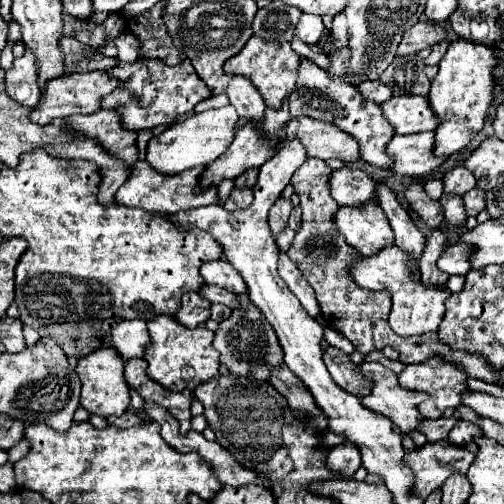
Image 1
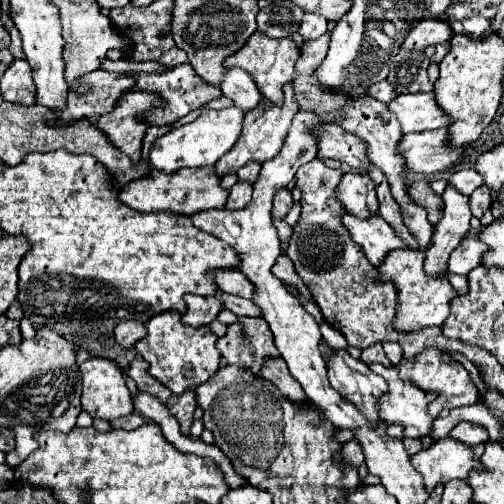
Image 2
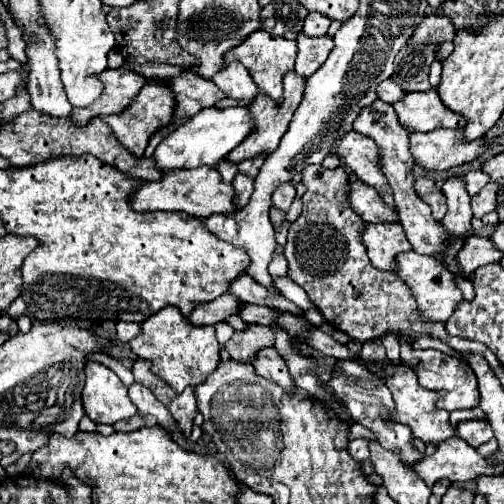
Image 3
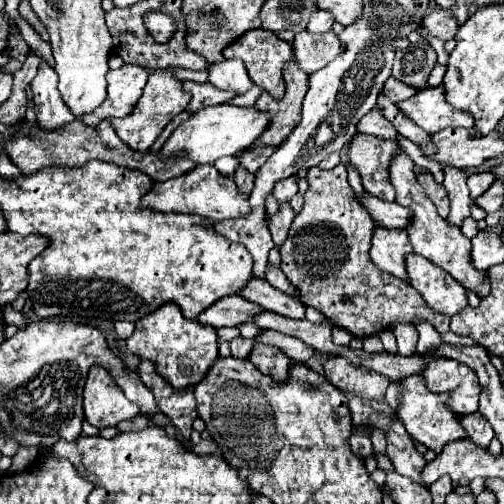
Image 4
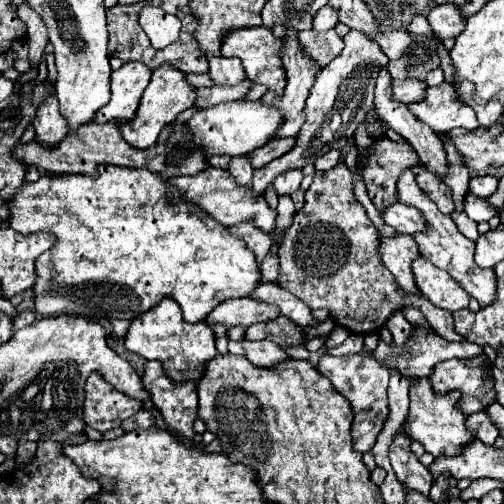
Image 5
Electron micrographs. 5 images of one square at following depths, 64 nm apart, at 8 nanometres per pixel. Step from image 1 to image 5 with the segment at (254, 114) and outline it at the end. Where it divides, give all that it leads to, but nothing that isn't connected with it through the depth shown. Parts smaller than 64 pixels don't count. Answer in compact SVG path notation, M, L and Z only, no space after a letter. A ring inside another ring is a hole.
M208 56L208 64L210 64L210 78L214 80L214 84L222 84L222 86L232 86L232 84L240 84L242 80L246 80L244 76L244 68L240 64L240 60L234 58L226 58L226 56Z

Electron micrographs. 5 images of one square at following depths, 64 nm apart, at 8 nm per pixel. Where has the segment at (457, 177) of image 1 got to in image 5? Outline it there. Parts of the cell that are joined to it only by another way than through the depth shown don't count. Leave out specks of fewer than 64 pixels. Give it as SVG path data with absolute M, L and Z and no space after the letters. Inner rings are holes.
M478 176L470 180L470 192L480 198L488 198L498 190L498 178L494 176Z

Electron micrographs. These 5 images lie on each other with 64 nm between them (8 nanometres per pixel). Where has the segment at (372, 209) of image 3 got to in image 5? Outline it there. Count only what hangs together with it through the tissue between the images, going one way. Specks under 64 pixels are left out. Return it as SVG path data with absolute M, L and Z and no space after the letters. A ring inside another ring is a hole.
M400 202L384 210L384 222L394 230L398 230L400 234L408 234L408 236L414 236L428 228L428 222L422 218L422 212L418 208Z

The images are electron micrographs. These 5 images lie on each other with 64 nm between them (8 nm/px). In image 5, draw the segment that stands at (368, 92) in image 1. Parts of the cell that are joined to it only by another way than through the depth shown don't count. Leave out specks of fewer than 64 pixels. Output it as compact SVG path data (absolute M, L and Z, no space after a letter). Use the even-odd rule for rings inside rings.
M394 80L392 82L394 98L404 104L414 104L414 102L424 100L426 88L428 86L424 80Z

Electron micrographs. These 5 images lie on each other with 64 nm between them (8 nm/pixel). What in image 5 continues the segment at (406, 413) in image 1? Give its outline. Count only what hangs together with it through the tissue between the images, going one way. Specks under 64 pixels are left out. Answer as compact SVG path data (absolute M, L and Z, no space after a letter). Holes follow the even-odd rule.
M420 378L410 386L410 412L406 420L406 434L412 440L418 440L424 450L430 452L434 458L462 454L462 448L474 440L472 430L468 430L464 424L464 412L456 408L456 400L460 400L460 392L448 392L440 396L432 390L428 378Z

